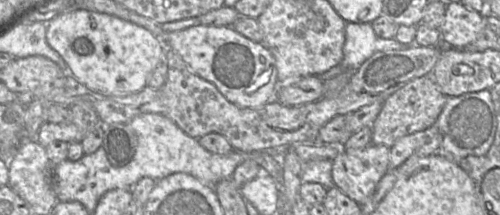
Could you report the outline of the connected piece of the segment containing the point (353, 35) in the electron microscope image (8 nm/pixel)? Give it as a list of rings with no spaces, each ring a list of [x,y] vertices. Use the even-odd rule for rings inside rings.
[[[347,22],[341,62],[323,74],[314,76],[326,81],[346,70],[357,70],[375,52],[405,49],[408,46],[395,38],[383,39],[377,36],[371,23]]]

